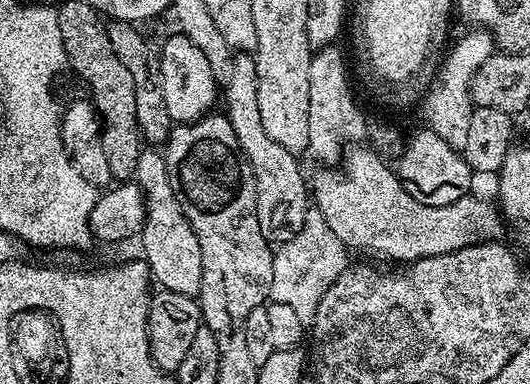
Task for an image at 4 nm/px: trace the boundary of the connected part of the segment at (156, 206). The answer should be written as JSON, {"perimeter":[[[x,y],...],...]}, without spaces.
{"perimeter":[[[143,149],[133,179],[147,196],[147,216],[141,232],[141,255],[146,262],[150,278],[162,290],[198,296],[201,289],[201,245],[197,245],[197,233],[193,233],[193,225],[189,225],[173,193],[173,185],[169,185],[169,173],[162,150]]]}

